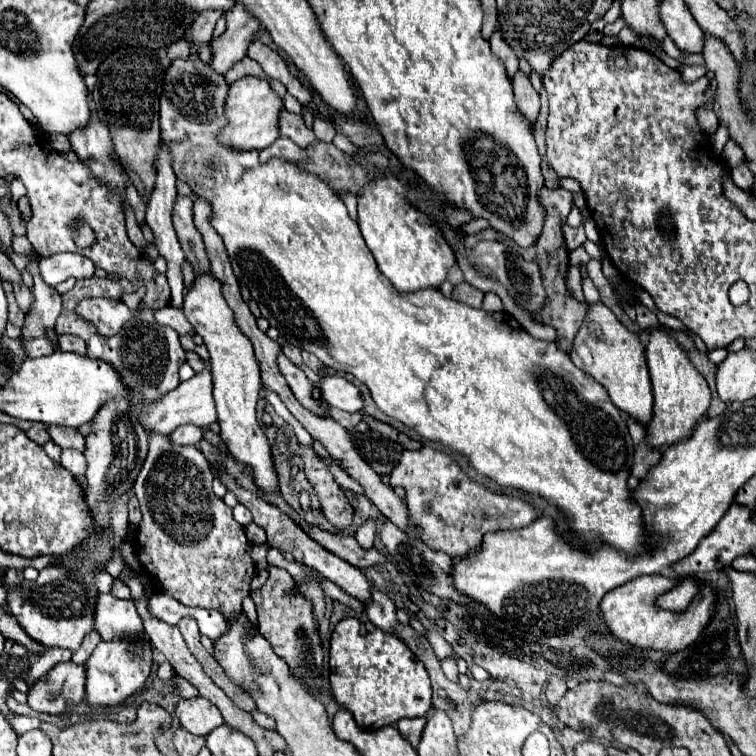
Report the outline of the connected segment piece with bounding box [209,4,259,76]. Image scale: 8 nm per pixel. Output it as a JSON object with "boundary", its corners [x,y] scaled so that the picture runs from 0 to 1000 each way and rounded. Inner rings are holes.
{"boundary":[[[311,5],[306,16],[298,19],[298,24],[300,24],[300,40],[295,42],[295,48],[279,56],[279,79],[276,79],[276,90],[282,90],[282,95],[292,101],[311,82],[327,74],[327,63],[335,56],[337,42],[343,42],[343,29],[316,5]]]}

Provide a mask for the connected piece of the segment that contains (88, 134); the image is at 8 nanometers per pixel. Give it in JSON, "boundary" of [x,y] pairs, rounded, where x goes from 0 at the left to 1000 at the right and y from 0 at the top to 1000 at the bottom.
{"boundary":[[[120,146],[120,156],[115,167],[102,169],[91,180],[97,201],[104,206],[107,214],[112,214],[128,235],[134,235],[142,246],[152,249],[163,259],[165,251],[165,235],[160,230],[160,220],[152,220],[147,214],[149,206],[149,190],[144,183],[144,169],[139,161],[131,159],[128,148]]]}

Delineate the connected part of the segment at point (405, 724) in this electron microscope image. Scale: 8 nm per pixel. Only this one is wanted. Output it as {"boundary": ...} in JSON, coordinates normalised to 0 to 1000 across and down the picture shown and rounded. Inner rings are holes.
{"boundary":[[[538,950],[538,952],[528,952],[525,958],[525,966],[530,968],[530,974],[544,984],[549,987],[557,976],[557,968],[560,968],[560,960],[562,960],[562,950]]]}

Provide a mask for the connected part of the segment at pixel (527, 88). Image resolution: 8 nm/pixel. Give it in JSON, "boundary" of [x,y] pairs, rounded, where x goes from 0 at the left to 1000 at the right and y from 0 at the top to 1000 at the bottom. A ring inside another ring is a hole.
{"boundary":[[[689,95],[681,98],[679,106],[679,122],[681,122],[681,138],[689,148],[689,153],[705,167],[713,151],[713,124],[705,119],[700,103]]]}

